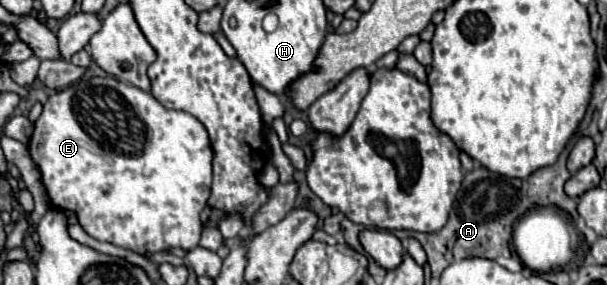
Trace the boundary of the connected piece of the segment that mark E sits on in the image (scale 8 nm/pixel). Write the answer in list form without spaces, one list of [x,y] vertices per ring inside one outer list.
[[[104,76],[104,78],[90,78],[90,80],[82,80],[72,84],[70,88],[52,94],[44,108],[40,118],[34,122],[34,132],[32,132],[32,140],[28,144],[30,156],[36,164],[36,168],[40,170],[42,176],[42,184],[46,190],[46,196],[50,200],[50,204],[58,210],[70,210],[78,216],[80,226],[86,230],[86,234],[90,234],[92,238],[100,240],[100,242],[110,242],[114,246],[138,252],[138,254],[148,254],[148,252],[164,252],[170,248],[196,248],[200,242],[200,234],[202,234],[202,220],[200,214],[206,208],[206,202],[210,198],[210,184],[212,184],[212,144],[208,138],[206,128],[190,114],[186,112],[178,112],[178,110],[168,110],[164,108],[152,94],[138,90],[136,86],[124,84],[120,80],[116,80],[114,76]]]

